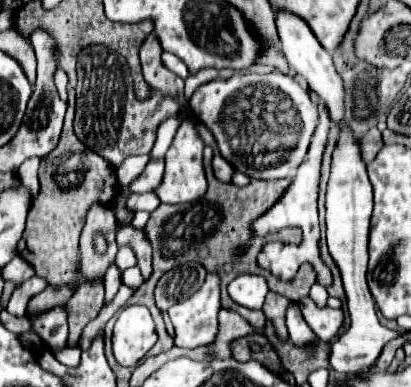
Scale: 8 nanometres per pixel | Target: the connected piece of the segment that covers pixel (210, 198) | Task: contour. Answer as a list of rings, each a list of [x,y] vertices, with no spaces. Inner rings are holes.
[[[277,179],[277,181],[253,181],[245,187],[235,187],[235,185],[209,185],[207,193],[193,203],[183,203],[183,205],[159,205],[147,225],[145,225],[145,237],[149,239],[153,247],[153,273],[143,285],[135,291],[135,295],[129,299],[129,303],[143,303],[153,311],[153,319],[157,319],[159,327],[159,337],[171,337],[165,329],[165,323],[161,319],[161,313],[155,309],[153,301],[153,289],[157,279],[187,261],[201,263],[207,273],[217,273],[221,279],[221,285],[227,285],[231,279],[235,279],[241,273],[263,273],[257,265],[257,253],[267,241],[277,241],[277,239],[291,239],[291,243],[301,241],[301,229],[281,229],[279,233],[273,233],[271,237],[255,237],[251,245],[247,247],[247,253],[239,257],[239,261],[231,261],[231,253],[235,253],[235,245],[243,245],[247,241],[247,225],[251,219],[259,217],[263,209],[269,209],[275,203],[275,197],[283,193],[283,189],[289,185],[289,179]]]

